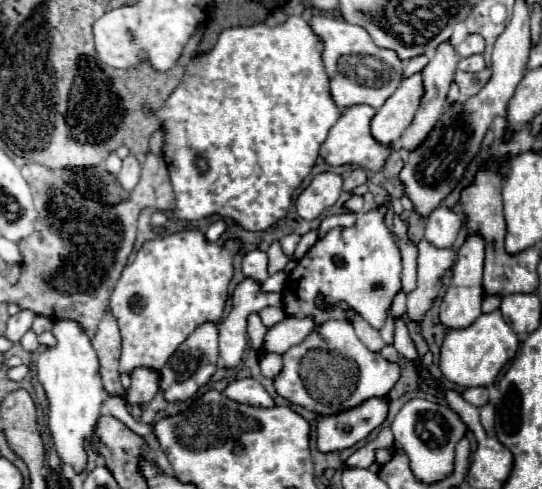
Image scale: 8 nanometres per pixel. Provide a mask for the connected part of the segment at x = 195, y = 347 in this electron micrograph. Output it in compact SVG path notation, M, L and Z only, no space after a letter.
M207 322L201 324L169 358L169 362L159 370L159 388L163 390L163 396L167 402L185 402L197 394L197 390L209 382L213 372L217 370L219 350L217 350L217 326Z

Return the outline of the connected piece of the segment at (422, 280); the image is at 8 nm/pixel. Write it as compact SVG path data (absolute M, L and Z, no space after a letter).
M427 240L419 242L419 282L413 292L407 294L407 314L415 322L423 320L423 314L431 308L431 302L443 286L443 276L455 264L455 252L451 248L437 248Z

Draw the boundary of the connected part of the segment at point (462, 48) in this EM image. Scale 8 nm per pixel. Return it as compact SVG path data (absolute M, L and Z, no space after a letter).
M469 34L459 46L457 52L461 58L473 56L473 54L481 54L485 50L485 38L481 34Z

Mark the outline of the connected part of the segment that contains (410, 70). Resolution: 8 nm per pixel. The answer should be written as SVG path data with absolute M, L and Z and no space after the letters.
M421 54L421 56L415 56L415 58L409 58L405 62L405 70L403 70L403 76L407 78L409 74L415 74L415 72L421 72L425 68L425 64L429 62L429 54Z

